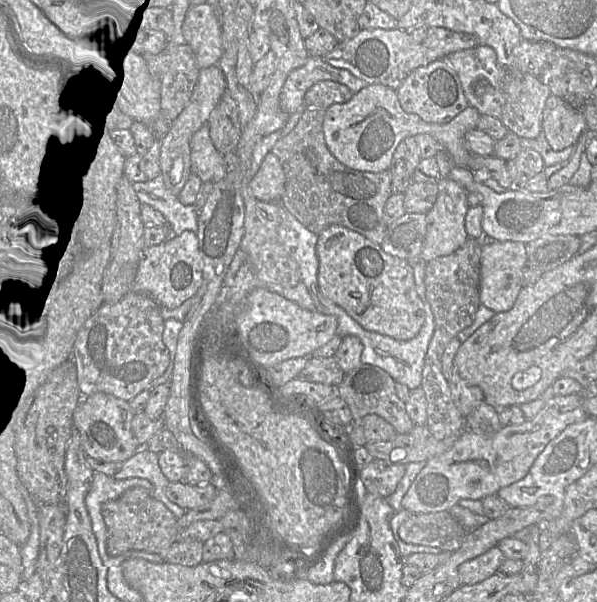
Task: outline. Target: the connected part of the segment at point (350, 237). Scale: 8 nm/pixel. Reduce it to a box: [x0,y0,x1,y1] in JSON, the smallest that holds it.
[318,225,426,340]

